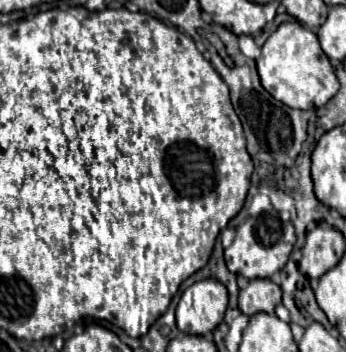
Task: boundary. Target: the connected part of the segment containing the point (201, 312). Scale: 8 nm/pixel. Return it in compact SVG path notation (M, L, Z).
M206 278L184 290L178 308L176 324L184 334L210 334L222 320L228 306L228 290L222 282Z

